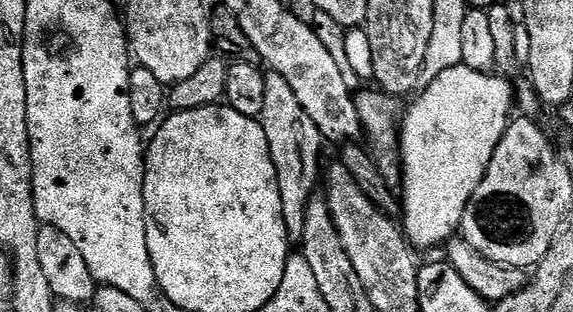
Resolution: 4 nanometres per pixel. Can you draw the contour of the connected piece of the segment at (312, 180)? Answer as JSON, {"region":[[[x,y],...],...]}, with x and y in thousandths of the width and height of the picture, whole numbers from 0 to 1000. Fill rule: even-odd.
{"region":[[[476,228],[466,231],[462,244],[461,343],[454,385],[461,433],[468,433],[468,484],[475,497],[475,522],[482,522],[482,587],[489,587],[489,651],[496,663],[496,728],[508,776],[520,779],[531,753],[531,708],[541,635],[558,593],[555,513],[562,503],[565,442],[551,394],[545,394],[538,356],[524,343],[503,263]]]}

